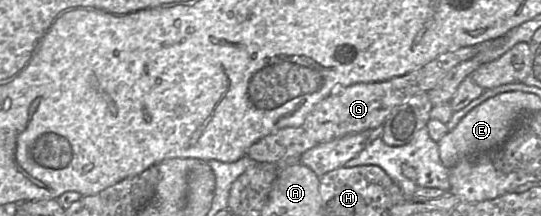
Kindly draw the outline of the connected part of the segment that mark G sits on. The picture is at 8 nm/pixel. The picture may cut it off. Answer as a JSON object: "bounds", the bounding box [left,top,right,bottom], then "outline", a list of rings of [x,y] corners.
{"bounds":[247,46,477,163],"outline":[[[467,46],[446,52],[417,70],[382,82],[357,83],[334,90],[316,104],[299,127],[283,128],[252,144],[247,156],[256,162],[274,163],[289,157],[300,157],[307,150],[334,139],[382,127],[391,111],[412,96],[428,92],[453,67],[476,56],[477,47]]]}

